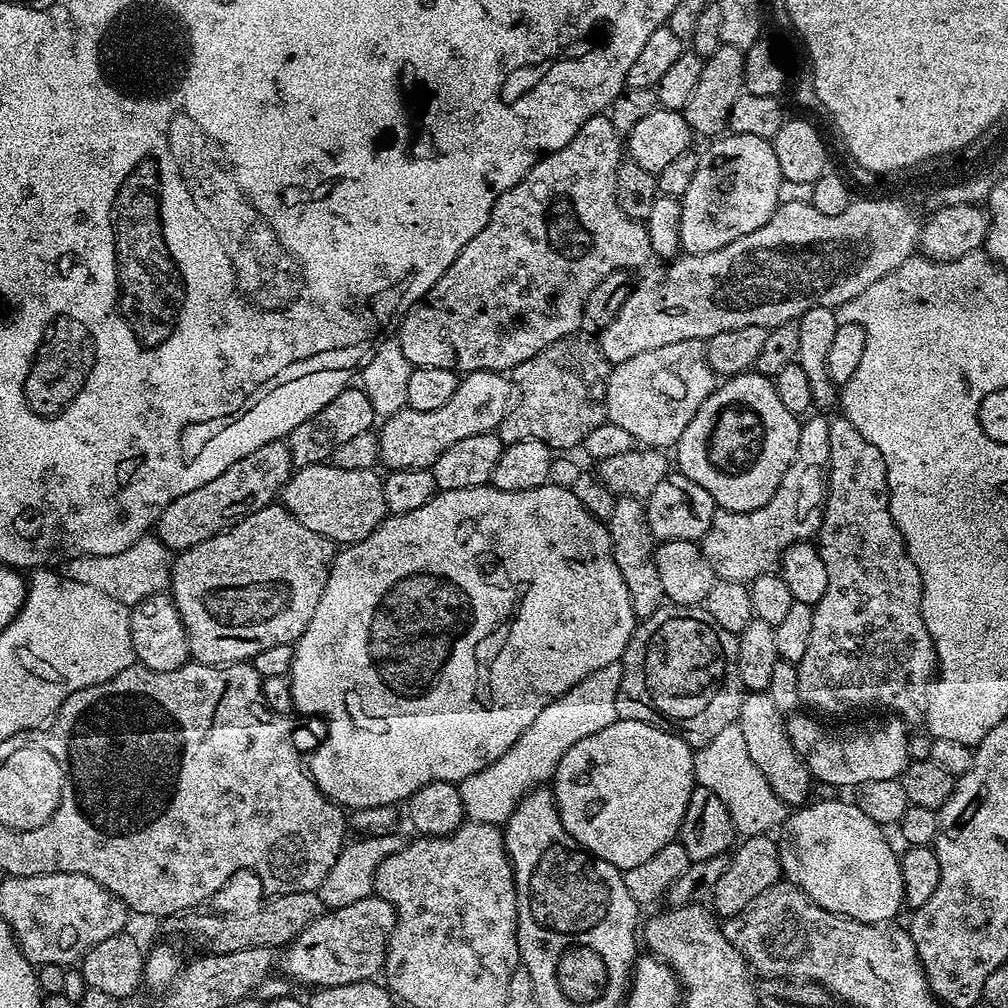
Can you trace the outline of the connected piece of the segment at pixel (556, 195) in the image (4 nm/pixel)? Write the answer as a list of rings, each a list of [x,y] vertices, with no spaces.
[[[607,114],[595,116],[580,127],[576,137],[566,146],[562,146],[562,150],[554,150],[549,156],[542,157],[517,184],[510,186],[510,190],[506,190],[506,194],[502,194],[498,198],[498,202],[494,202],[494,210],[490,210],[490,218],[486,222],[486,226],[482,226],[482,230],[478,230],[478,234],[474,234],[474,238],[470,238],[470,242],[466,242],[466,246],[460,251],[458,258],[454,258],[454,262],[448,267],[446,274],[442,274],[442,278],[438,278],[438,282],[434,282],[430,291],[414,307],[409,308],[399,321],[398,339],[402,346],[402,354],[406,354],[406,358],[413,368],[450,368],[457,374],[507,373],[509,370],[517,368],[522,362],[526,362],[526,358],[534,358],[534,354],[546,350],[546,346],[579,333],[581,331],[580,324],[585,323],[586,298],[590,298],[594,286],[598,286],[598,282],[602,282],[602,278],[610,278],[610,274],[628,272],[633,270],[632,268],[641,267],[640,269],[643,269],[653,259],[647,223],[622,214],[622,206],[618,206],[616,175],[622,163],[620,152],[622,156],[622,134],[618,130],[614,130],[614,122]]]

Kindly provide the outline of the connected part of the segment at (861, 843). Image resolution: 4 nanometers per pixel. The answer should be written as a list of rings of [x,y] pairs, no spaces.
[[[855,802],[848,804],[815,804],[809,803],[793,811],[784,821],[778,832],[780,846],[780,870],[789,885],[801,888],[812,903],[822,906],[827,912],[857,920],[863,924],[887,925],[900,908],[905,907],[904,887],[900,856],[892,849],[890,841],[884,837],[885,829],[875,824]]]

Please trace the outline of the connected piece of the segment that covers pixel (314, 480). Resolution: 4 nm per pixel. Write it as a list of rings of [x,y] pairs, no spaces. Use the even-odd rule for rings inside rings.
[[[328,462],[296,468],[284,483],[282,503],[302,526],[314,530],[314,534],[322,534],[340,546],[356,544],[389,515],[386,498],[382,498],[384,482],[378,473],[371,468],[342,470]]]

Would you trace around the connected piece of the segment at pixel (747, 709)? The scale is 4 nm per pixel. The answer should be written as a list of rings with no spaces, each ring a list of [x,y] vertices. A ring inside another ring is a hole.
[[[748,692],[740,707],[738,723],[746,741],[746,751],[750,753],[754,766],[758,766],[758,771],[766,777],[766,782],[770,782],[770,790],[774,790],[774,794],[778,794],[786,805],[807,805],[814,777],[808,769],[808,763],[798,754],[798,750],[794,750],[788,736],[785,713],[774,706],[774,698],[770,698],[767,692]]]

